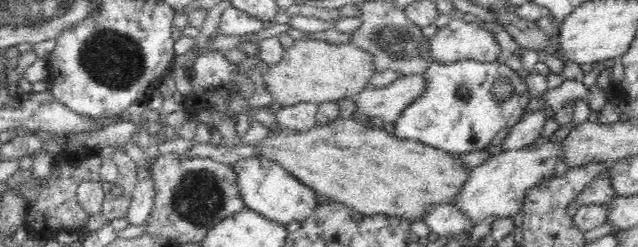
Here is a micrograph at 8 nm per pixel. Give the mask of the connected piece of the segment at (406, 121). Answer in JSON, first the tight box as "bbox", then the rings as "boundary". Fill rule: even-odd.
{"bbox":[393,60,538,154],"boundary":[[[461,60],[461,62],[455,62],[455,64],[431,62],[427,72],[424,74],[424,89],[422,93],[417,95],[409,103],[409,106],[402,110],[401,116],[394,122],[395,130],[393,130],[393,135],[399,141],[414,141],[446,150],[450,153],[467,154],[468,152],[490,149],[489,146],[495,140],[495,136],[499,132],[503,132],[503,130],[513,128],[517,122],[523,120],[527,112],[536,108],[537,101],[538,99],[533,98],[533,95],[531,95],[531,90],[529,90],[525,77],[519,76],[516,70],[513,70],[506,63],[473,60]],[[499,77],[509,77],[513,87],[515,87],[515,94],[505,102],[495,102],[491,96],[491,87],[495,79]],[[462,88],[467,90],[467,95],[459,97],[457,92]]]}

